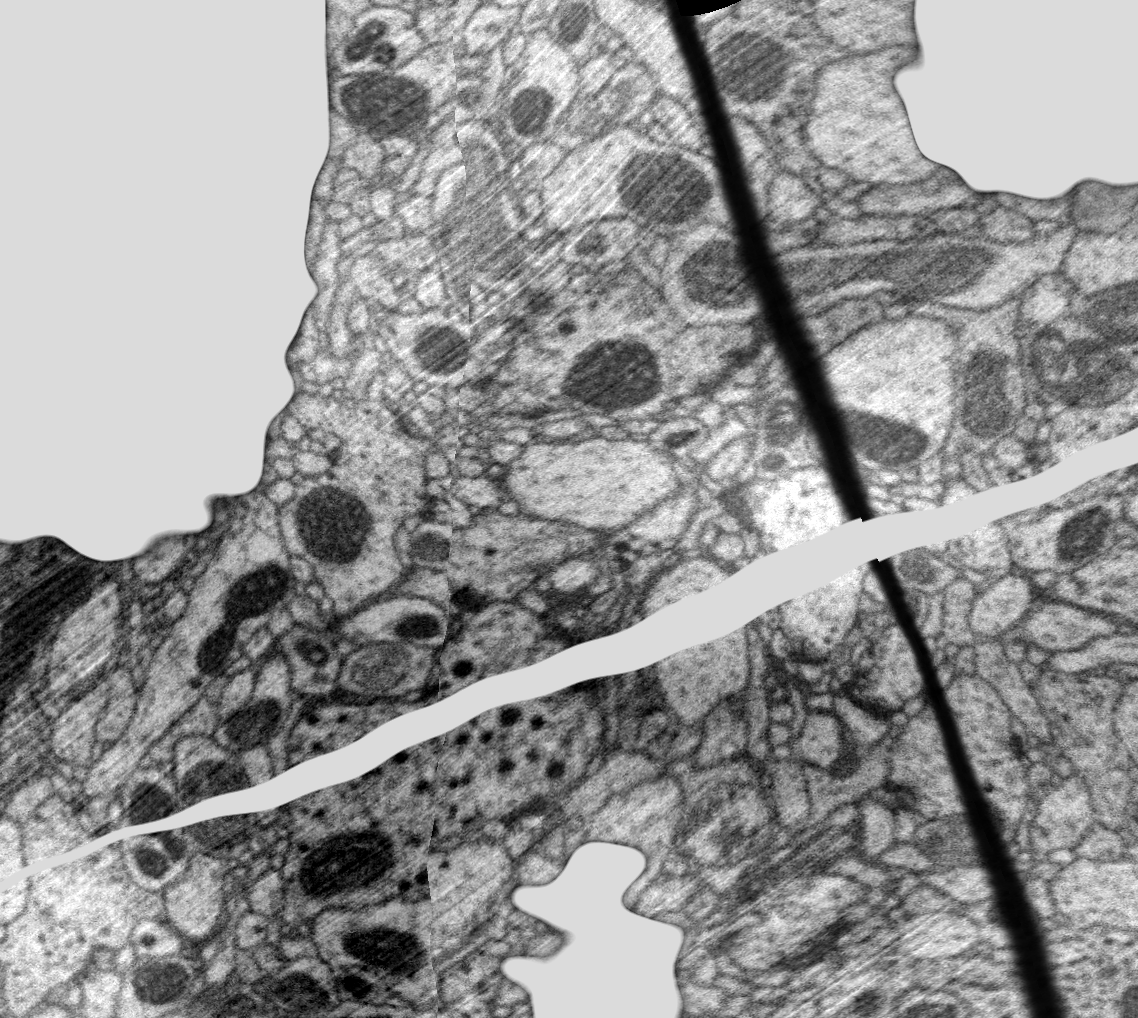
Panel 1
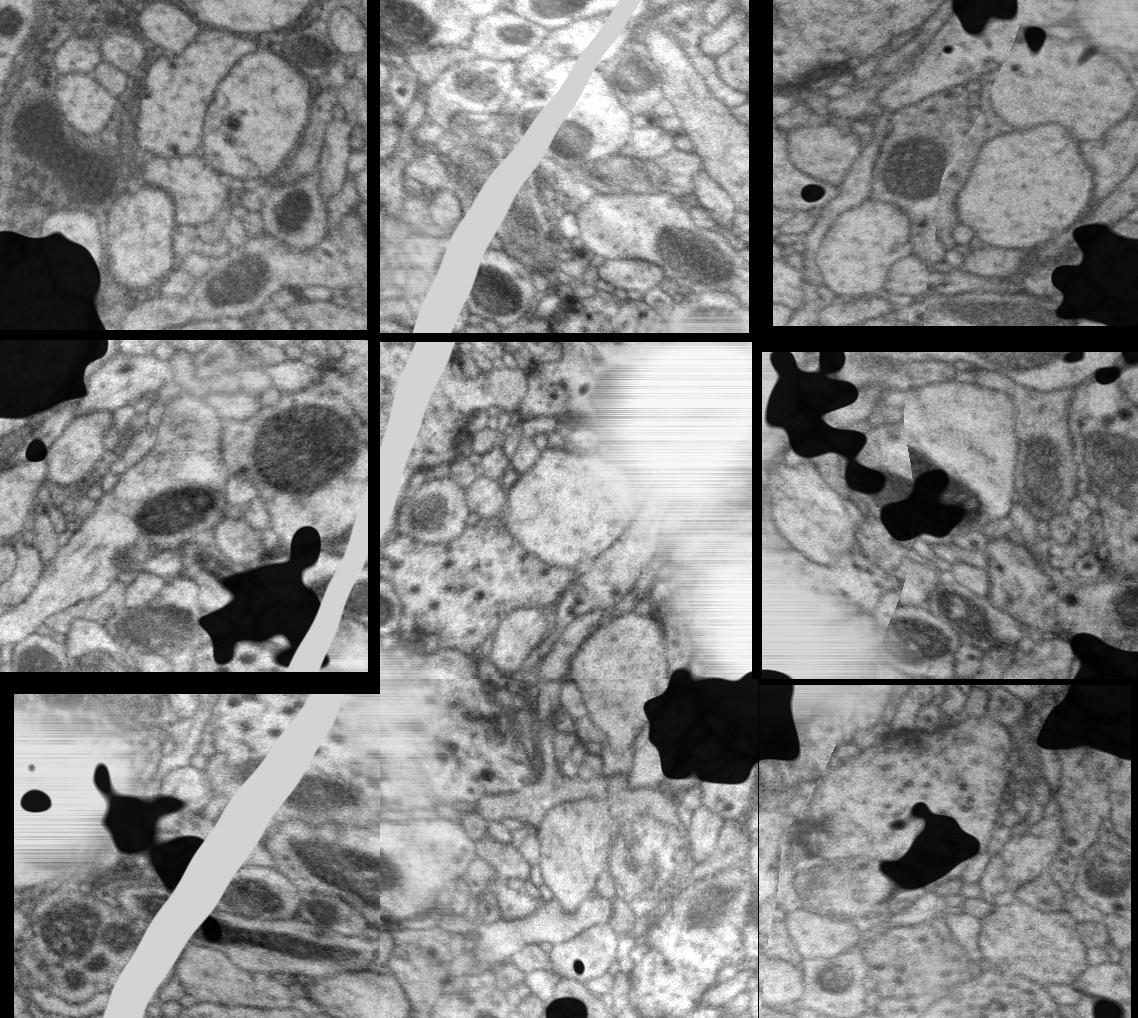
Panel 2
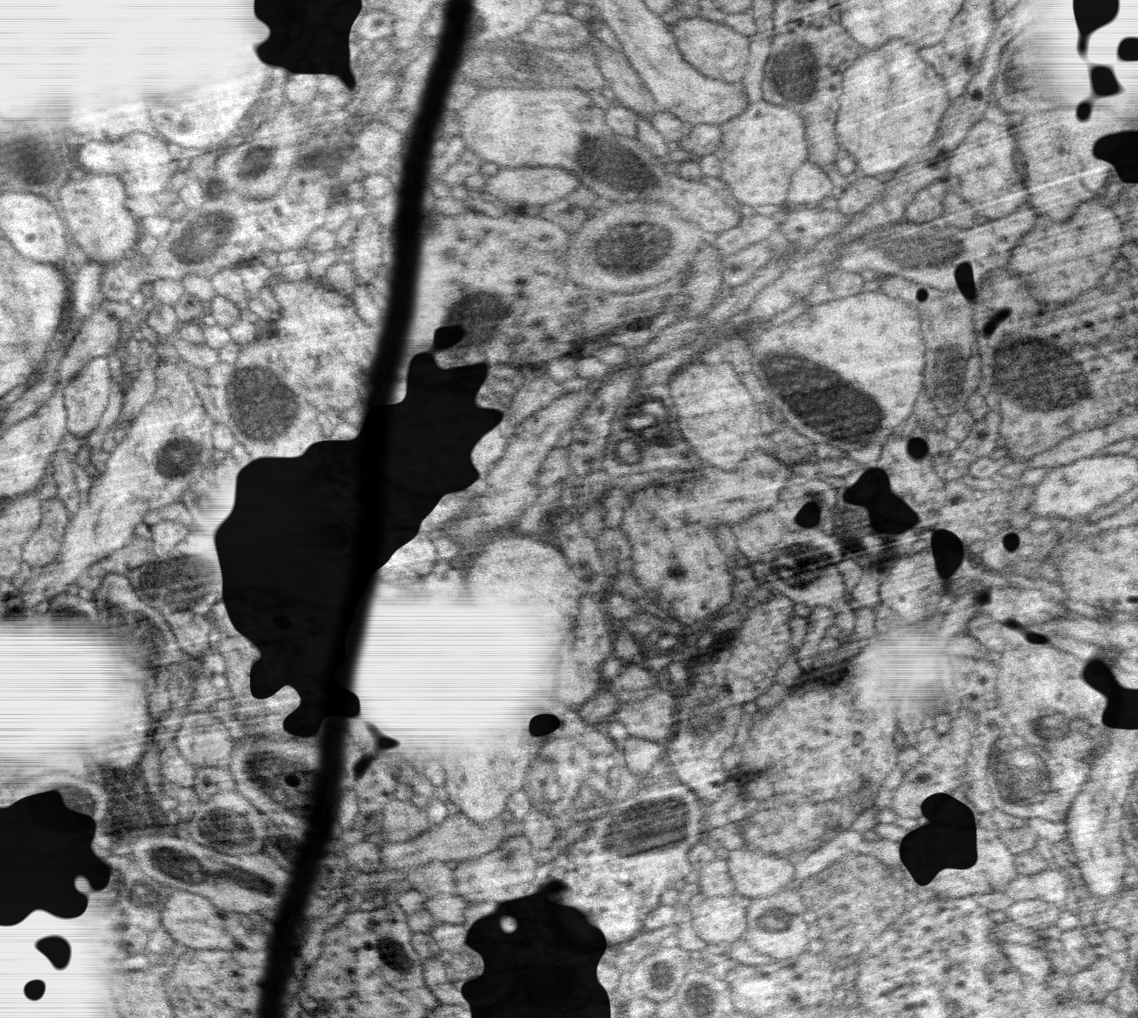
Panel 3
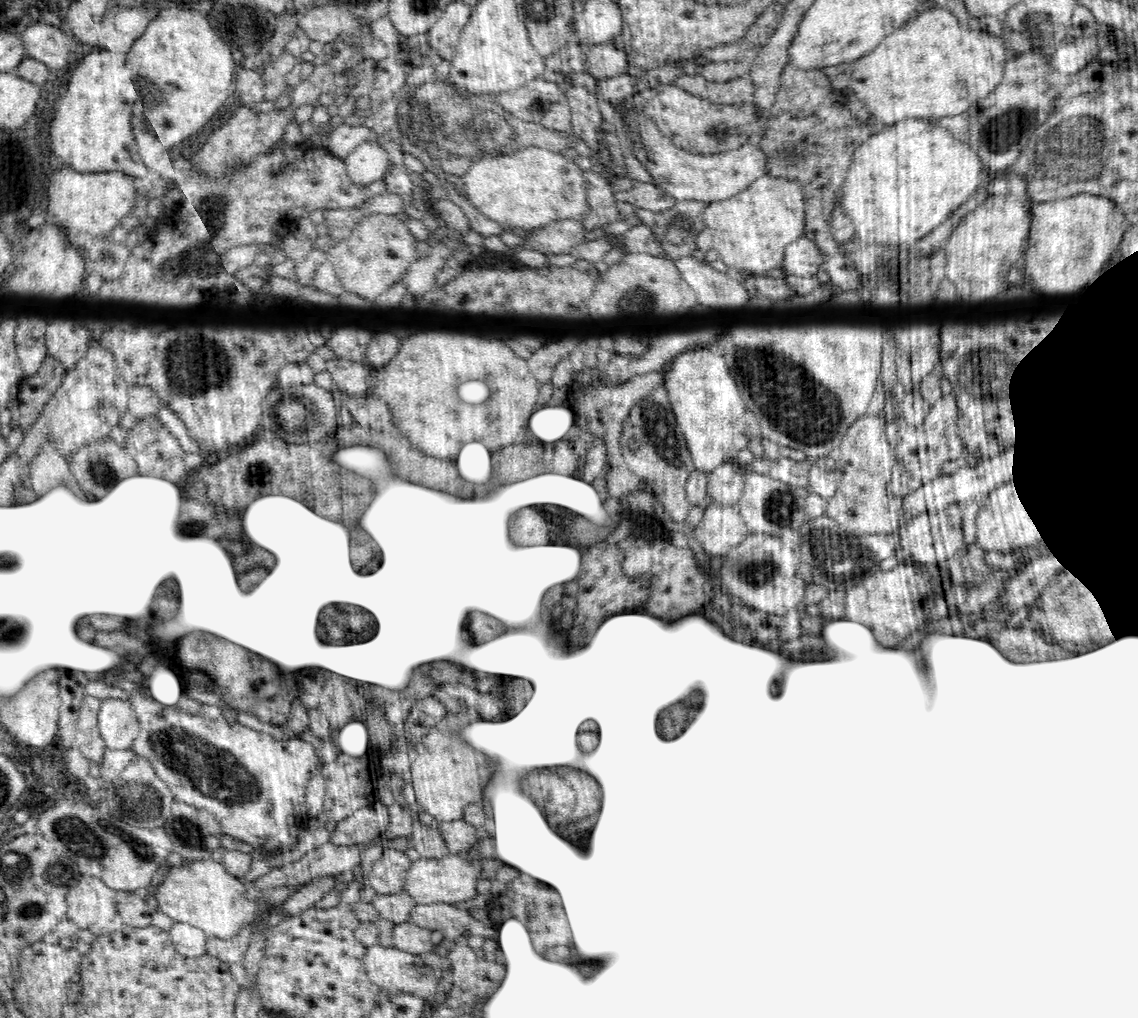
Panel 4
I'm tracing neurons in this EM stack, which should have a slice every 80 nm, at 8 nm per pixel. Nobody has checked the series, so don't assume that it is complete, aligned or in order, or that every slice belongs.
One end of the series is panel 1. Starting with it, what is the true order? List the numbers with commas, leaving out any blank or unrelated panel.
1, 2, 3, 4

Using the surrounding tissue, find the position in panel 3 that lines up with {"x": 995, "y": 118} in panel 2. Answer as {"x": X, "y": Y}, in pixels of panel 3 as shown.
{"x": 849, "y": 43}

